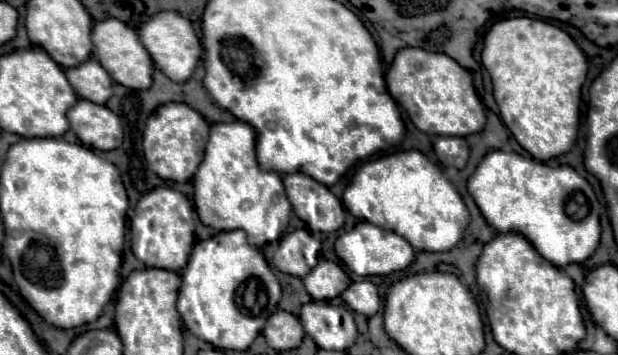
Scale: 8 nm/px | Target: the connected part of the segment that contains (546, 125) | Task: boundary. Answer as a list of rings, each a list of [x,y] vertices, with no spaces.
[[[510,17],[496,21],[486,37],[482,49],[482,65],[488,69],[494,85],[494,99],[498,103],[502,121],[512,131],[516,141],[536,160],[547,162],[572,149],[578,131],[578,105],[580,105],[580,89],[586,81],[588,61],[582,49],[574,43],[574,39],[542,21],[530,17]]]

